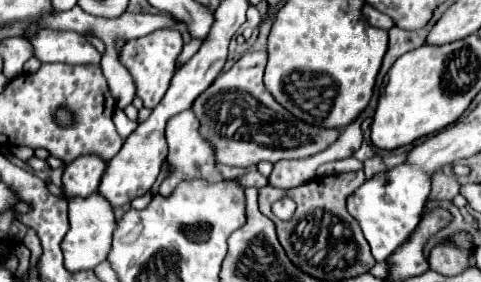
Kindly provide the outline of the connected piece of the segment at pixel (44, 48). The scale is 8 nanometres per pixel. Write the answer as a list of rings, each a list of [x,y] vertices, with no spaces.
[[[42,29],[30,43],[34,45],[34,57],[42,63],[100,63],[100,51],[84,35],[74,31]]]

